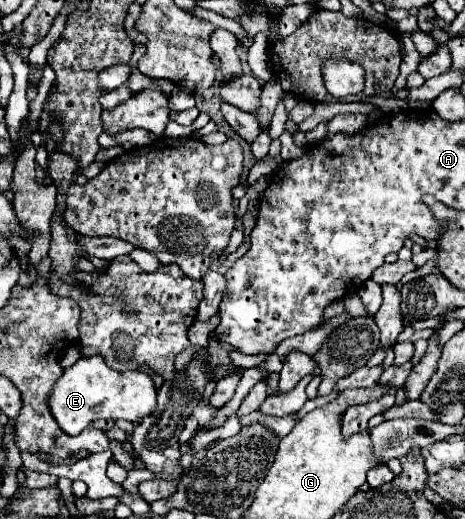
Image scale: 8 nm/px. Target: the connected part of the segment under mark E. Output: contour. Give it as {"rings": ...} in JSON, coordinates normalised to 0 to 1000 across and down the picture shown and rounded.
{"rings":[[[176,686],[155,709],[138,713],[138,721],[116,740],[116,755],[108,759],[108,794],[120,805],[125,821],[151,840],[172,836],[189,817],[219,805],[245,811],[265,807],[297,813],[297,809],[323,802],[323,794],[331,794],[331,786],[335,786],[335,744],[327,736],[327,728],[318,721],[297,717],[297,713],[249,717],[237,705],[228,705],[219,686],[198,686],[198,690]]]}

